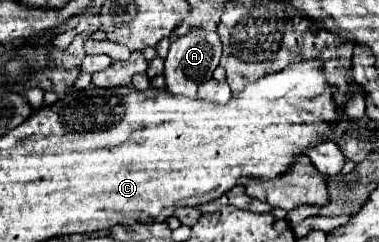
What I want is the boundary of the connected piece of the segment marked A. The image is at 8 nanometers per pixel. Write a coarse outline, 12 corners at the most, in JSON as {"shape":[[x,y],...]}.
{"shape":[[189,32],[165,58],[167,92],[197,98],[221,60],[217,32]]}

